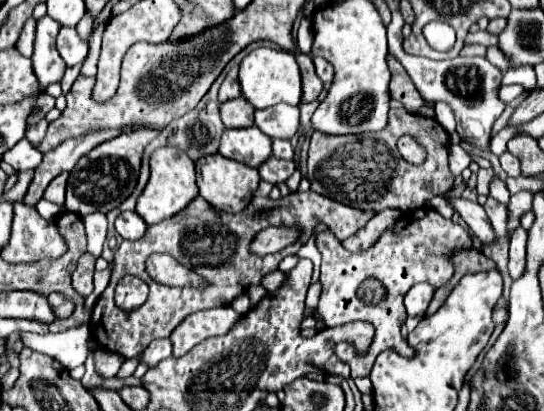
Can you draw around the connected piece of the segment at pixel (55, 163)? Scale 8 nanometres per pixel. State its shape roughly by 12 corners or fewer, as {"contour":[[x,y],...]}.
{"contour":[[119,131],[67,139],[45,153],[23,201],[37,205],[47,183]]}

